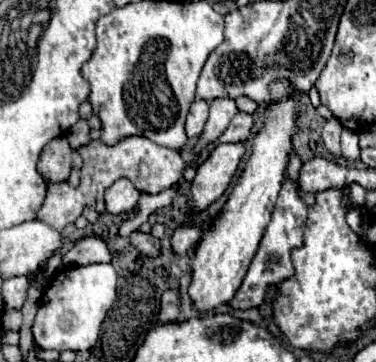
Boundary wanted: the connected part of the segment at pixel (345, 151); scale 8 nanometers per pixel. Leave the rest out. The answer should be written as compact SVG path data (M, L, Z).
M350 129L342 131L342 155L344 159L358 159L360 147L358 147L358 135L352 133Z

